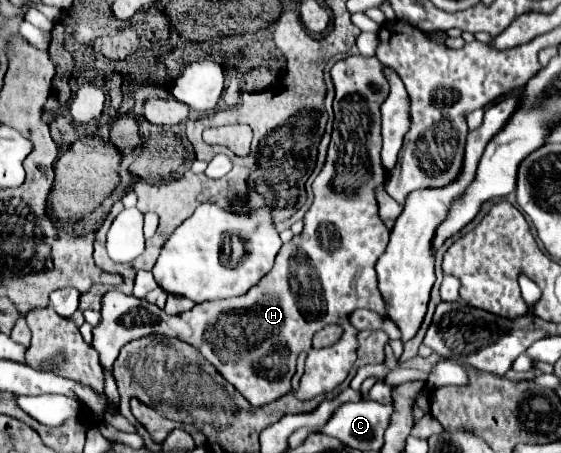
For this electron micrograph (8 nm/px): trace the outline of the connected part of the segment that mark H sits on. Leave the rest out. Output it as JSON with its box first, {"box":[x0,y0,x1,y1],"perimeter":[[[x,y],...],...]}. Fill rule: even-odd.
{"box":[93,55,389,407],"perimeter":[[[349,55],[339,59],[331,67],[331,81],[335,87],[333,99],[333,135],[329,143],[329,153],[323,171],[313,181],[313,205],[305,213],[305,227],[299,235],[295,235],[289,243],[281,247],[277,253],[273,269],[263,275],[257,285],[253,285],[245,295],[221,299],[221,301],[205,301],[195,305],[191,311],[181,315],[167,315],[163,309],[147,303],[145,299],[137,299],[133,295],[123,295],[119,291],[109,291],[103,297],[101,323],[93,329],[93,347],[99,351],[101,365],[111,369],[113,361],[119,355],[119,349],[145,335],[165,335],[187,341],[197,347],[203,357],[215,365],[215,369],[241,391],[241,395],[255,407],[277,401],[279,397],[292,392],[299,399],[313,399],[321,393],[333,391],[339,383],[345,381],[349,369],[355,363],[357,331],[349,323],[349,313],[353,309],[371,309],[385,315],[383,299],[377,291],[377,275],[375,261],[385,251],[389,243],[389,229],[377,217],[377,201],[373,195],[373,187],[385,181],[385,169],[381,165],[381,113],[379,107],[389,95],[389,83],[383,77],[383,65],[377,57]],[[221,315],[231,315],[233,319],[221,319]],[[325,325],[341,325],[343,337],[331,347],[315,349],[311,347],[311,337],[315,331]],[[311,347],[311,349],[309,349]],[[309,349],[309,351],[307,351]],[[301,351],[307,351],[305,373],[301,377],[301,385],[295,391],[291,386],[291,378],[295,373],[295,359]]]}

